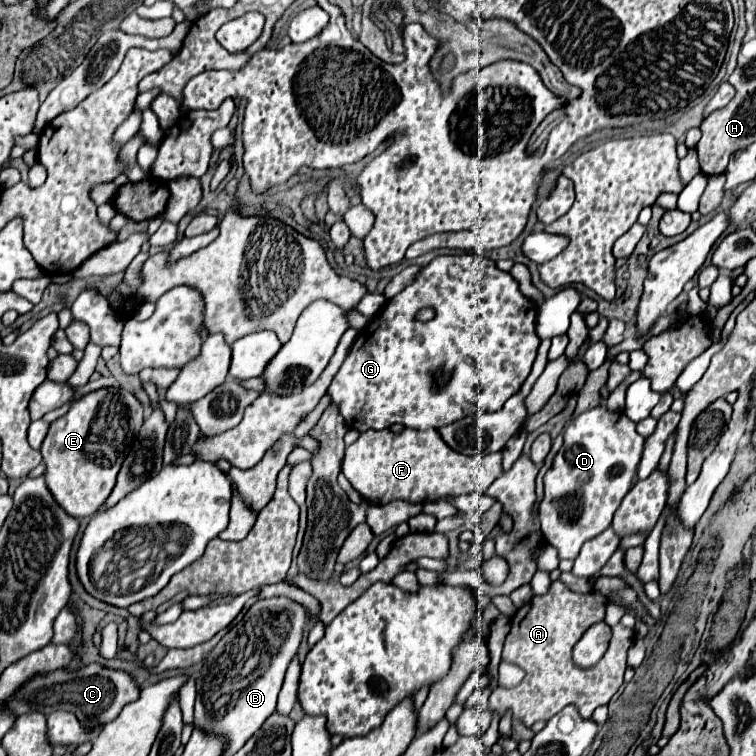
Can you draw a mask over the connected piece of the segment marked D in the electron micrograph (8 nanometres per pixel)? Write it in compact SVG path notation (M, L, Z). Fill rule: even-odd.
M604 405L582 413L564 431L564 445L544 475L544 499L540 503L544 539L558 549L560 559L576 559L586 541L610 527L620 501L636 479L642 445L644 437L636 431L636 423L622 411L610 413Z

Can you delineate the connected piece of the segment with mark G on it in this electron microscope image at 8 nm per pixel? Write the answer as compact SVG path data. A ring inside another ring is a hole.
M472 251L462 253L462 255L440 255L440 257L432 259L426 267L422 267L420 273L414 277L414 281L404 291L400 291L396 297L392 297L374 315L374 319L358 333L348 357L344 359L340 371L334 375L334 381L328 387L328 397L340 409L340 415L344 417L346 427L356 429L360 433L368 431L368 429L386 429L394 423L402 423L404 427L410 427L410 429L440 429L444 425L460 421L462 417L478 413L478 411L498 411L522 387L522 383L528 377L532 363L536 359L536 349L540 345L540 337L534 331L536 315L538 315L538 305L532 299L524 297L518 281L508 271L500 271L492 259L484 259ZM426 307L432 307L436 311L436 317L430 321L418 321L416 313Z

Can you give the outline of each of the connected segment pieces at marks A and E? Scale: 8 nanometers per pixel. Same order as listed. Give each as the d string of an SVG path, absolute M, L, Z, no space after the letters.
M552 581L548 593L536 595L532 601L522 605L510 619L510 633L506 635L498 667L498 682L514 682L514 686L522 683L514 689L496 689L490 695L490 709L498 711L500 715L506 709L512 709L512 719L522 719L528 727L532 727L534 721L548 721L570 703L580 709L582 717L592 717L592 711L598 705L608 703L624 683L626 653L634 641L634 629L626 629L618 623L612 629L610 647L598 665L590 669L578 669L572 663L572 647L590 625L604 619L607 605L608 599L602 593L574 593L562 581Z
M102 387L92 393L86 393L80 399L72 401L66 415L50 423L48 435L42 443L46 481L48 481L48 489L52 489L52 495L66 509L68 515L82 519L94 515L102 507L102 503L106 501L106 497L110 495L116 483L116 475L122 465L122 441L132 441L136 427L142 427L142 423L144 423L144 409L136 399L136 395L124 387L118 387L118 391L110 391L108 387Z

